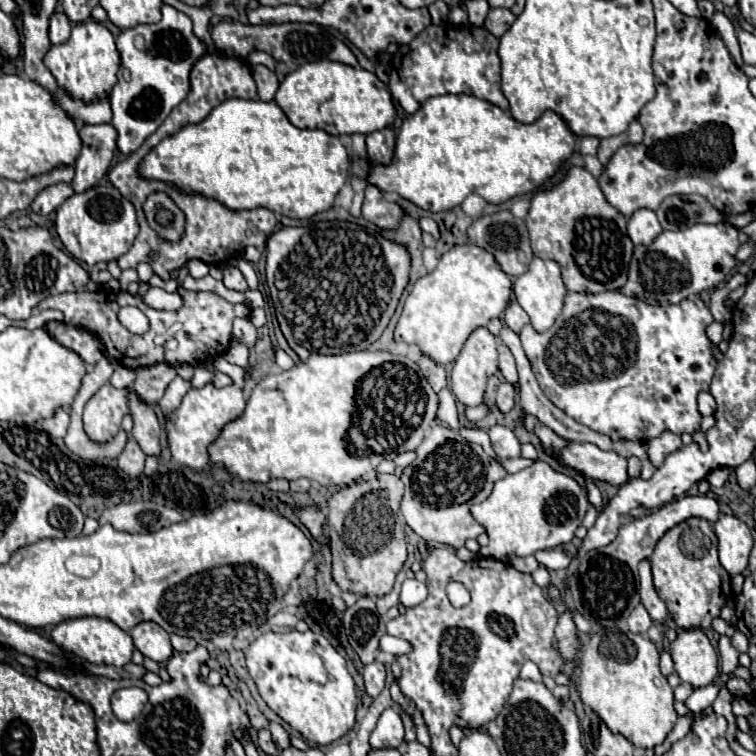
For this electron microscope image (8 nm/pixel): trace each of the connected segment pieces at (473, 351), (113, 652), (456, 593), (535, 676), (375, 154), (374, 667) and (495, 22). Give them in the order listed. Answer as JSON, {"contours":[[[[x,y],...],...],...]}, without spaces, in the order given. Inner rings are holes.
{"contours":[[[[477,328],[453,362],[451,390],[465,406],[483,402],[487,378],[497,372],[497,338],[487,328]]],[[[73,618],[73,620],[63,620],[57,624],[51,632],[51,642],[55,642],[59,648],[65,652],[75,654],[77,658],[83,658],[87,662],[103,662],[111,666],[125,666],[131,662],[131,654],[135,650],[133,640],[127,632],[123,632],[117,624],[103,620],[103,618]]],[[[451,582],[451,584],[447,586],[447,594],[449,594],[449,600],[451,600],[453,606],[465,606],[465,604],[469,604],[469,600],[471,600],[469,592],[467,592],[465,586],[459,584],[459,582]]],[[[525,662],[525,664],[521,666],[521,678],[539,682],[539,680],[541,680],[541,672],[539,672],[539,668],[537,668],[533,662]]],[[[383,128],[377,132],[367,134],[367,154],[371,160],[371,166],[381,164],[389,166],[395,150],[395,132],[393,128]]],[[[379,660],[367,664],[365,670],[363,670],[363,678],[365,678],[367,694],[373,696],[373,698],[379,696],[381,690],[385,688],[385,666]]],[[[493,8],[493,10],[489,10],[489,14],[487,14],[485,28],[487,28],[493,36],[501,38],[501,36],[509,30],[511,22],[515,22],[515,14],[513,14],[509,8]]]]}

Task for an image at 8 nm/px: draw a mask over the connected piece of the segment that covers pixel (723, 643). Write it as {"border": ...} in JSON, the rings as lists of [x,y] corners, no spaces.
{"border":[[[721,636],[719,638],[719,654],[721,654],[721,670],[723,672],[733,672],[737,668],[737,656],[739,652],[731,646],[731,638],[729,636]]]}

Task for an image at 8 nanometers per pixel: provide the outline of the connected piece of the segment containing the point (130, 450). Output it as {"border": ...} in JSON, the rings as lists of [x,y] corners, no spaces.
{"border":[[[129,438],[127,446],[125,446],[123,454],[117,458],[117,462],[119,462],[119,468],[121,468],[131,480],[135,480],[135,478],[139,478],[139,476],[143,474],[145,454],[139,450],[139,444],[137,444],[133,438]]]}

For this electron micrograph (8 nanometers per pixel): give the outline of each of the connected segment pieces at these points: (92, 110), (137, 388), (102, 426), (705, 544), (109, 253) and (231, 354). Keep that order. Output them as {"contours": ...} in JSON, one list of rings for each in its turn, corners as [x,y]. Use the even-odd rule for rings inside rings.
{"contours":[[[[59,90],[55,94],[55,100],[79,124],[103,124],[103,122],[111,122],[111,106],[109,106],[107,98],[95,102],[95,104],[83,104],[81,100],[73,100],[65,90]]],[[[155,364],[144,366],[136,370],[136,379],[133,384],[134,391],[145,401],[153,406],[161,400],[167,384],[175,378],[175,368],[169,364]]],[[[105,384],[85,404],[83,430],[93,442],[105,444],[115,438],[123,416],[129,412],[129,392],[131,388],[117,390]]],[[[677,525],[675,528],[671,528],[657,542],[653,556],[649,558],[651,572],[653,572],[653,584],[655,584],[659,598],[663,598],[673,622],[679,628],[707,630],[707,628],[711,628],[711,620],[719,616],[719,612],[725,604],[725,598],[721,594],[721,574],[719,574],[721,564],[717,558],[717,548],[711,548],[709,536],[705,536],[699,528],[687,528],[681,534],[682,527],[682,525]],[[680,535],[681,544],[679,544]],[[679,548],[685,556],[679,552]]],[[[93,186],[87,192],[67,198],[55,218],[55,230],[67,248],[67,252],[89,266],[97,262],[109,262],[123,256],[139,234],[139,224],[133,204],[119,194],[113,186]]],[[[239,344],[239,346],[235,346],[235,348],[227,348],[227,350],[223,352],[223,358],[225,358],[227,362],[231,362],[231,364],[237,364],[237,366],[241,366],[241,368],[247,368],[249,348],[243,346],[243,344]]]]}

